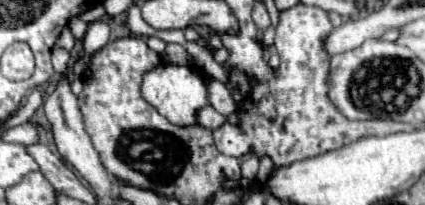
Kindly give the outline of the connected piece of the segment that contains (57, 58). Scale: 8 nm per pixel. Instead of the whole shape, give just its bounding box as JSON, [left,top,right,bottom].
[53,48,69,72]

